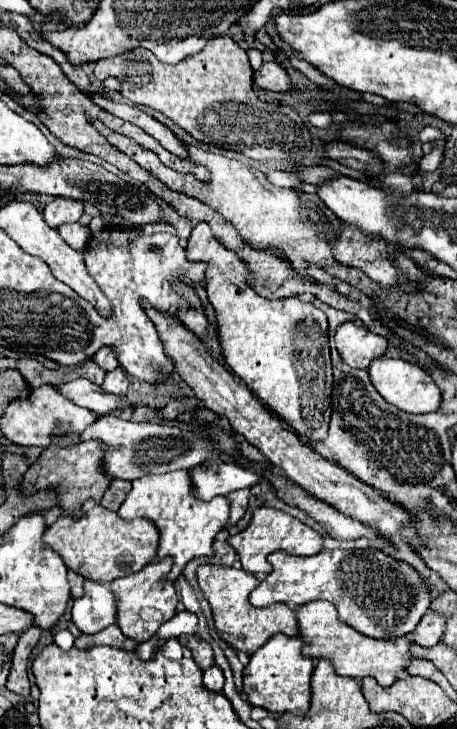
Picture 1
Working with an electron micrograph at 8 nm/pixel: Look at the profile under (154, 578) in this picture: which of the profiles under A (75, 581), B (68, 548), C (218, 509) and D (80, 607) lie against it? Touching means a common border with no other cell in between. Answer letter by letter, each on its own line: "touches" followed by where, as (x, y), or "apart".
A: apart
B: touches (132, 572)
C: touches (170, 569)
D: touches (116, 601)

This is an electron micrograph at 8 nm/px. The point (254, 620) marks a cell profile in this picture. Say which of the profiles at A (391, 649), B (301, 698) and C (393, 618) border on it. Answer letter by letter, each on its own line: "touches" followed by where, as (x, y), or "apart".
A: touches (296, 620)
B: touches (271, 637)
C: touches (265, 606)

